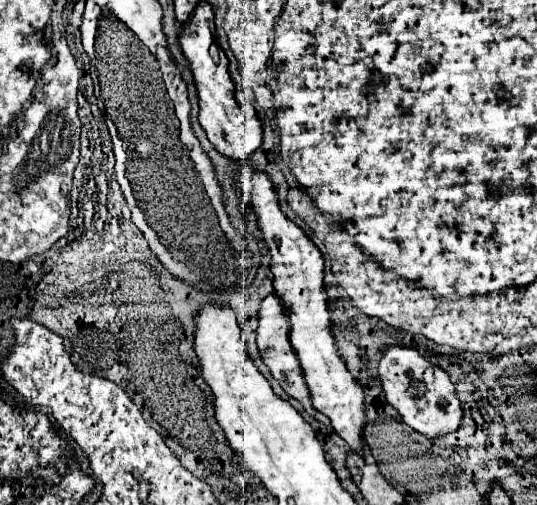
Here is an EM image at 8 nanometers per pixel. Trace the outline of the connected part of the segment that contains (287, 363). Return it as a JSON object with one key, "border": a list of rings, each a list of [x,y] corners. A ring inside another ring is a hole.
{"border":[[[269,294],[263,302],[261,302],[261,310],[259,310],[259,328],[257,328],[257,346],[259,346],[259,352],[261,352],[261,358],[263,362],[269,366],[273,378],[281,384],[281,388],[295,400],[299,400],[303,404],[303,408],[315,418],[319,420],[321,424],[329,426],[329,418],[321,412],[317,412],[313,406],[311,406],[311,396],[309,396],[309,390],[307,390],[307,384],[303,380],[303,370],[299,366],[299,358],[289,342],[289,320],[287,320],[287,314],[285,314],[285,308],[281,306],[281,298],[277,298],[275,294]]]}

